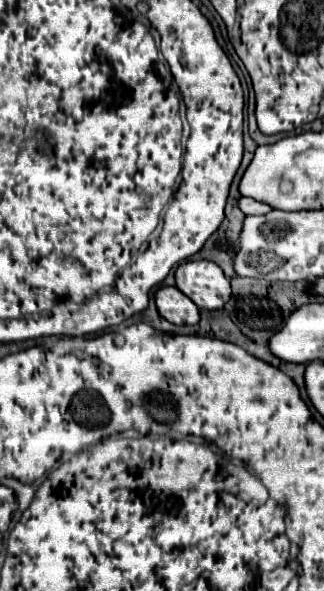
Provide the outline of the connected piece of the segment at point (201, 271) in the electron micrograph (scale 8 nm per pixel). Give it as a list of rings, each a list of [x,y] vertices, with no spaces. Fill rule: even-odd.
[[[188,261],[182,263],[176,273],[176,287],[190,299],[198,309],[222,309],[230,299],[230,279],[212,261]]]

